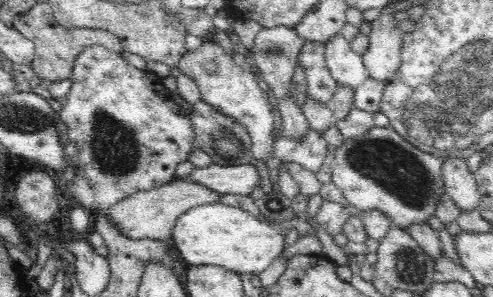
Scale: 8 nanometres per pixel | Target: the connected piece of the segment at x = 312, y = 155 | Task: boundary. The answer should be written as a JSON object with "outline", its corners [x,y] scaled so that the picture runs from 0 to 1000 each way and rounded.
{"outline":[[[625,438],[613,471],[564,461],[554,492],[560,529],[580,549],[598,545],[633,579],[645,579],[657,552],[667,478],[639,438]]]}

